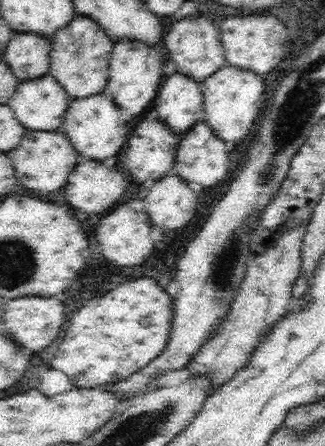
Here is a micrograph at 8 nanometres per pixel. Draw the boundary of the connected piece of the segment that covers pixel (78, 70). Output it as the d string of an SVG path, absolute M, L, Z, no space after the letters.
M74 13L60 28L48 34L51 40L48 72L70 93L72 98L88 96L106 89L112 39L96 19Z

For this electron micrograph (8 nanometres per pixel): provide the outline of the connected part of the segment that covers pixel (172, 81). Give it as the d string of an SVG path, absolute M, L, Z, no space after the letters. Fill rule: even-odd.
M180 71L163 77L154 99L162 120L178 134L206 114L201 81Z

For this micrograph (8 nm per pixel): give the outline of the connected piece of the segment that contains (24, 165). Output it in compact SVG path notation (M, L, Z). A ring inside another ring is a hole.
M26 129L20 142L6 151L8 158L14 161L16 176L19 184L25 186L33 194L46 194L64 188L72 169L80 161L81 156L67 135L67 132L58 129Z

